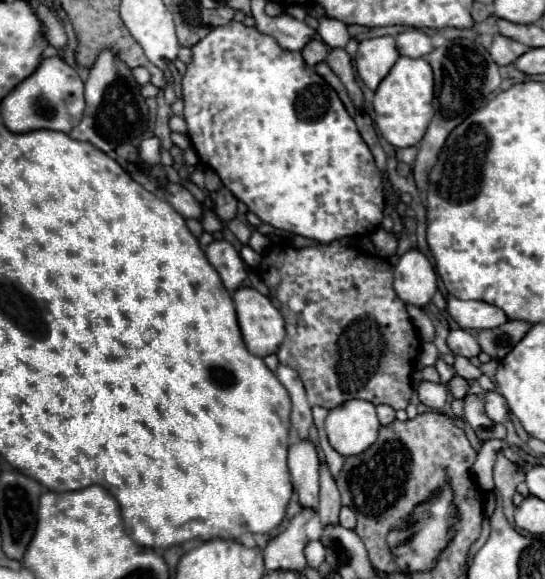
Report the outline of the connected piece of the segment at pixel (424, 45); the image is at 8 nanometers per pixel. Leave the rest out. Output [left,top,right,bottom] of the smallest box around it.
[396,30,432,58]

